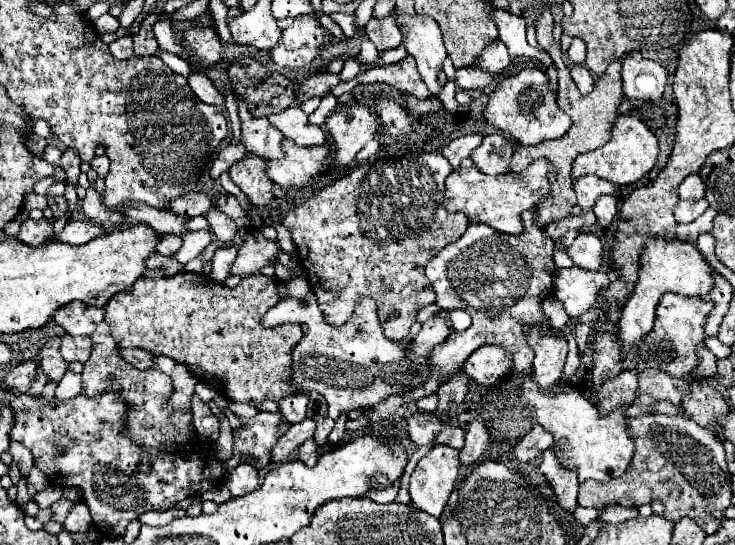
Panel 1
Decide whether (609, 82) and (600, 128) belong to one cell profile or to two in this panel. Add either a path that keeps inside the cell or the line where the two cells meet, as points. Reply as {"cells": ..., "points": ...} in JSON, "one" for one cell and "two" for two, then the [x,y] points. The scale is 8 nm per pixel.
{"cells":"one","points":[[603,105]]}

